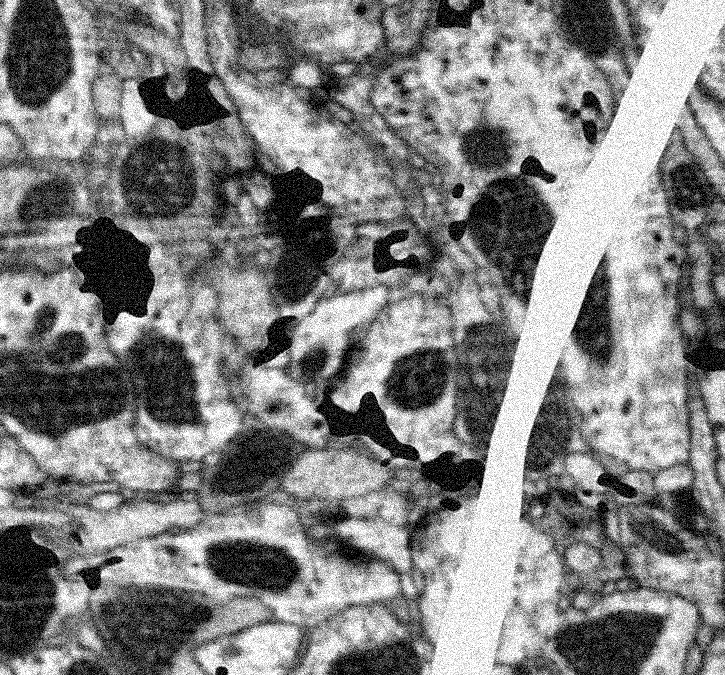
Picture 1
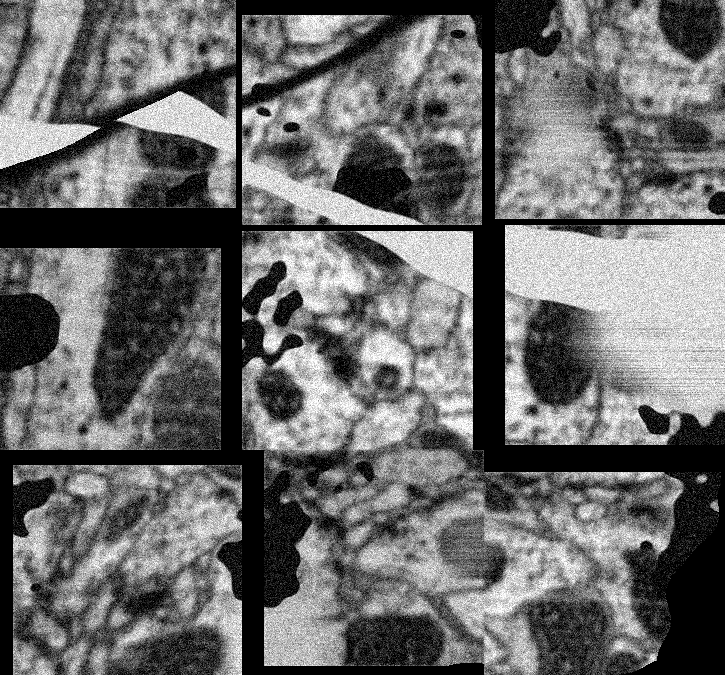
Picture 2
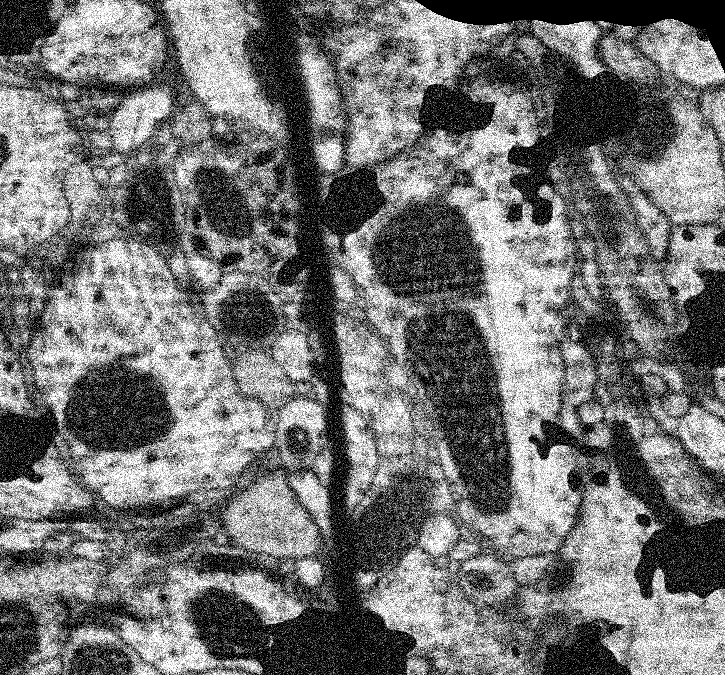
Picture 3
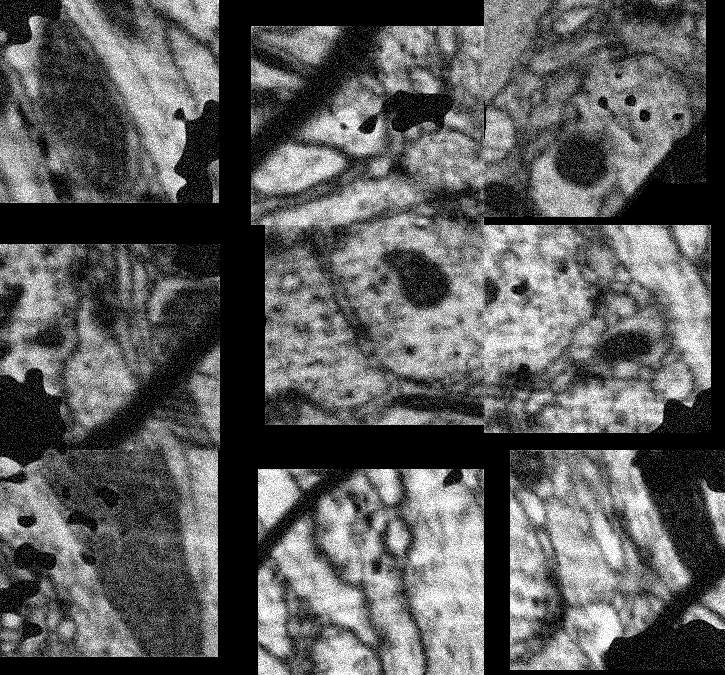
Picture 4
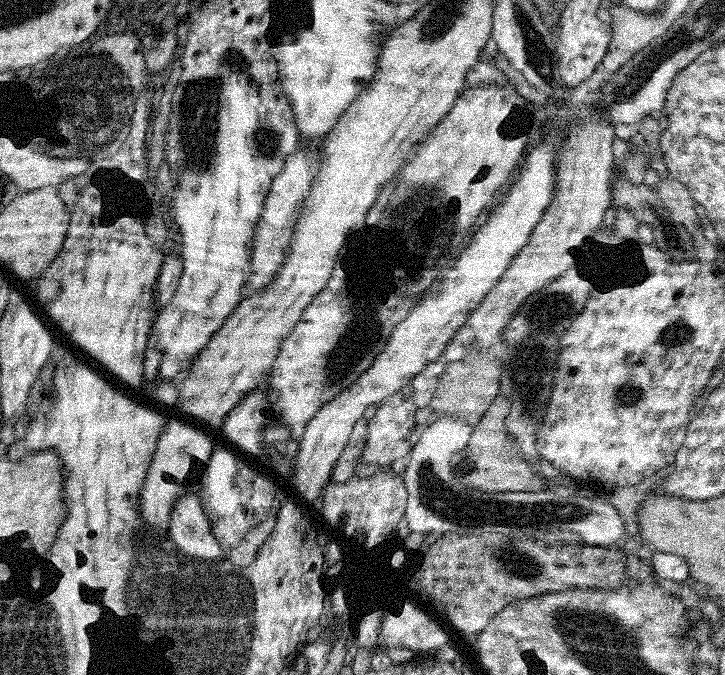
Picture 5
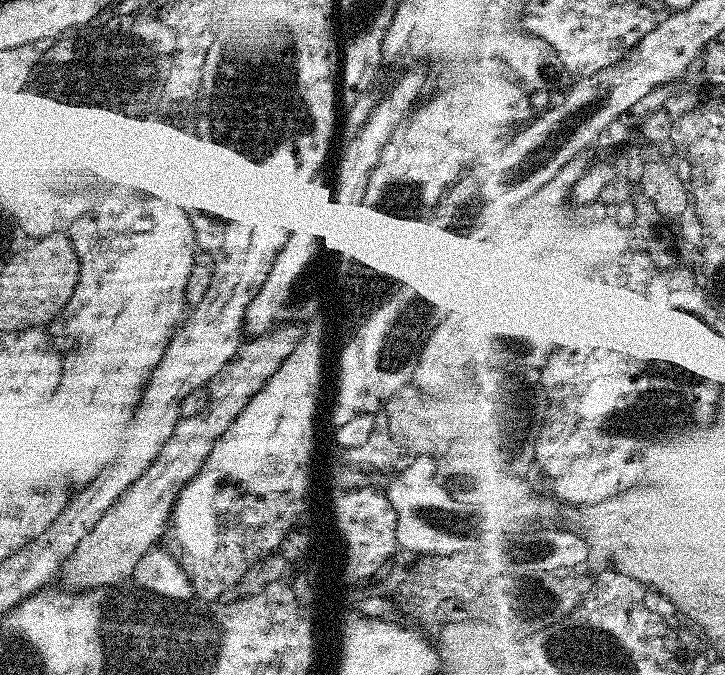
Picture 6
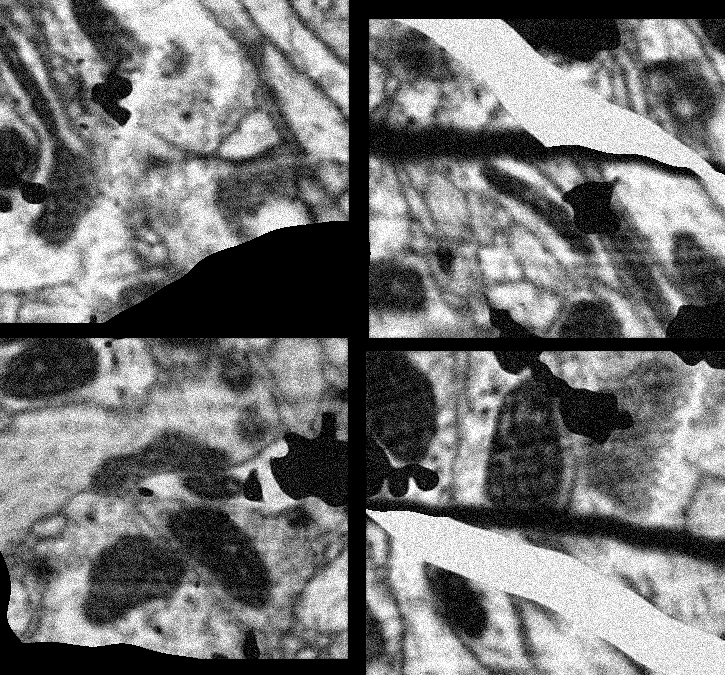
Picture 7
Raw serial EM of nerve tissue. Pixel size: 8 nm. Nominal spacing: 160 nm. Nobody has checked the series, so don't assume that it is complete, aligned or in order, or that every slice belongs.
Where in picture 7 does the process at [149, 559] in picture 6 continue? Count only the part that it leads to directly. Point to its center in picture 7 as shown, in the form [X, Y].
[255, 137]

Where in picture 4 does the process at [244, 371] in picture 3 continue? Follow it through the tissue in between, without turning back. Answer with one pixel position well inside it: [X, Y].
[582, 567]

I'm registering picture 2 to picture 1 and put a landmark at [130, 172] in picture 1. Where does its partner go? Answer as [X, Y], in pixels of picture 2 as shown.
[592, 98]

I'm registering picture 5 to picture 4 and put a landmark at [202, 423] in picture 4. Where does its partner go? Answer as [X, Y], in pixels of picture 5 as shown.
[46, 228]

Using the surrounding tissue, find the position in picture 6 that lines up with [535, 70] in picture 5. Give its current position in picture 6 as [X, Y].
[523, 62]

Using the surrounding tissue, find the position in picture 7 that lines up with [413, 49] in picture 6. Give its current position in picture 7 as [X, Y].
[673, 34]

